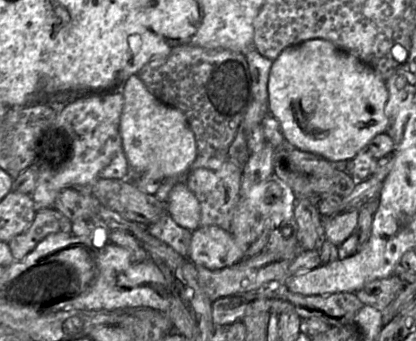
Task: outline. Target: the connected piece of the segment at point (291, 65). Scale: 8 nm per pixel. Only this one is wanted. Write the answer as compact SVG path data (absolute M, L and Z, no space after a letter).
M310 39L287 47L272 61L268 80L270 115L279 121L292 145L332 162L354 158L375 136L386 133L390 123L386 113L388 98L385 81L375 68L328 40Z

